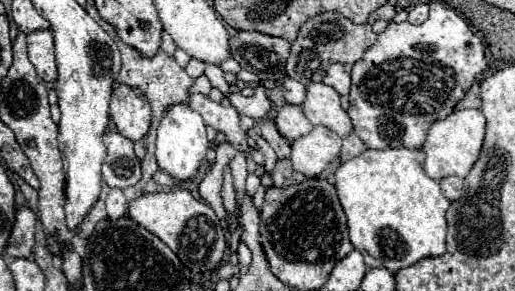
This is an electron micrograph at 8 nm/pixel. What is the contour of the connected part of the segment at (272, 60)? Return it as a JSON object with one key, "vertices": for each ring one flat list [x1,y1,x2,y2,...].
{"vertices":[[237,31,229,37,233,59,247,71,263,75,263,79,279,79,289,57,289,43,257,31]]}

